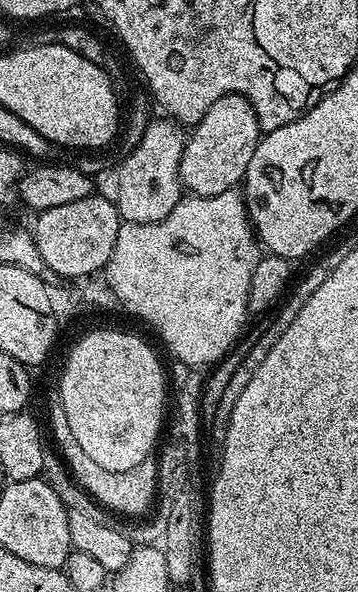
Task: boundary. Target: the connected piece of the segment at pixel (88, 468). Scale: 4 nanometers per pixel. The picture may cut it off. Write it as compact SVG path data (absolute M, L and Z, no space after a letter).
M57 397L52 398L51 403L51 431L55 434L56 445L59 446L58 454L67 464L76 484L90 495L98 506L100 503L101 506L108 507L119 515L139 515L135 517L146 516L152 510L159 489L159 469L154 458L141 461L141 465L133 465L133 469L124 471L101 469L101 465L97 465L97 461L91 460L83 452L81 445L77 445L73 432L69 429L69 417L65 417L63 402Z

